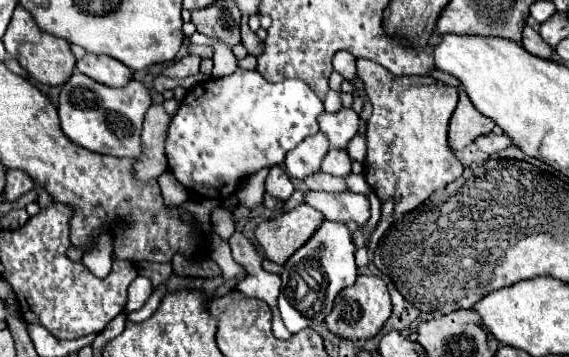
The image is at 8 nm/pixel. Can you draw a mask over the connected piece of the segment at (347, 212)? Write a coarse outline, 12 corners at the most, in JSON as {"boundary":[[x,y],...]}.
{"boundary":[[305,192],[305,202],[333,222],[365,226],[365,194]]}

